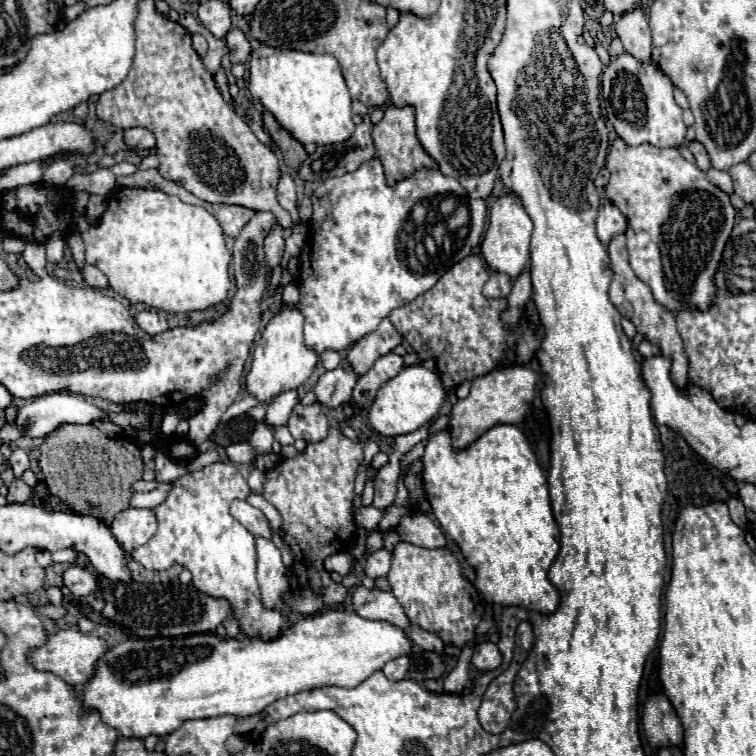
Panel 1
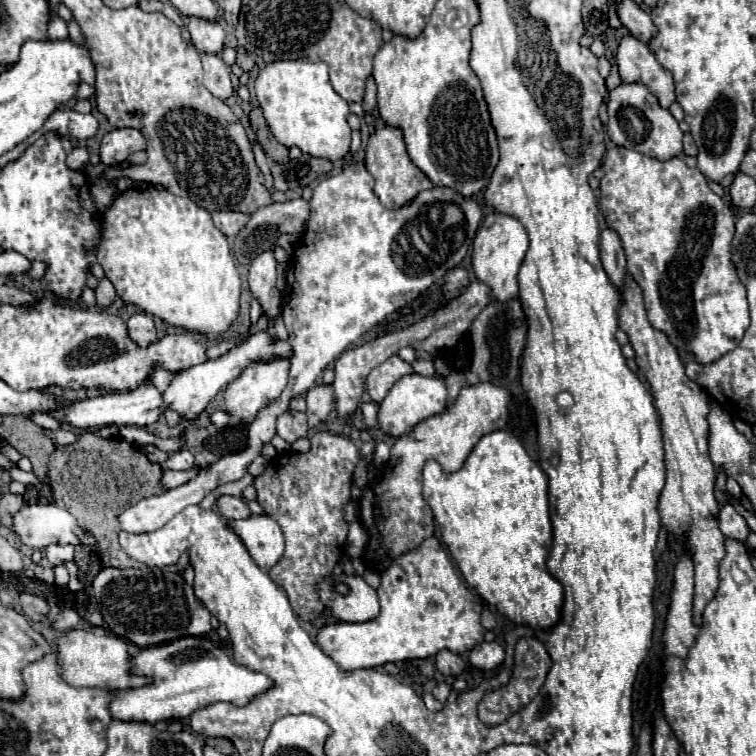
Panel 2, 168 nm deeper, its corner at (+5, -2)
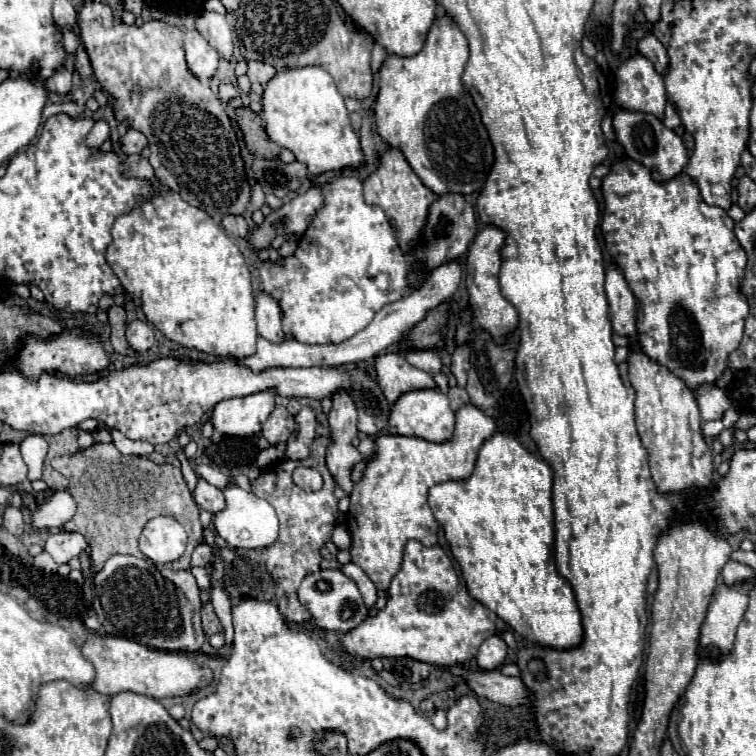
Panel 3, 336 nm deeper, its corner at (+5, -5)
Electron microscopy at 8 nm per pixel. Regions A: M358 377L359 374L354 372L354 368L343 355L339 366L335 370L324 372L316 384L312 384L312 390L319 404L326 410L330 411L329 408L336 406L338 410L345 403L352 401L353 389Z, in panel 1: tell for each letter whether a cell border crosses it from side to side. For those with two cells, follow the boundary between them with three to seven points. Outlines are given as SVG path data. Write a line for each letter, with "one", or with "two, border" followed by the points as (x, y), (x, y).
A: one

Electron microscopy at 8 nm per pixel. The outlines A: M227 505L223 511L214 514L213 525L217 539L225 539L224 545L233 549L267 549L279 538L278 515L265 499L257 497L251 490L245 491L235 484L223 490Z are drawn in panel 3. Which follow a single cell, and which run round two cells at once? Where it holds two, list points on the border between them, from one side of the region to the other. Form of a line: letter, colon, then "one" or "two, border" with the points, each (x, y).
A: one

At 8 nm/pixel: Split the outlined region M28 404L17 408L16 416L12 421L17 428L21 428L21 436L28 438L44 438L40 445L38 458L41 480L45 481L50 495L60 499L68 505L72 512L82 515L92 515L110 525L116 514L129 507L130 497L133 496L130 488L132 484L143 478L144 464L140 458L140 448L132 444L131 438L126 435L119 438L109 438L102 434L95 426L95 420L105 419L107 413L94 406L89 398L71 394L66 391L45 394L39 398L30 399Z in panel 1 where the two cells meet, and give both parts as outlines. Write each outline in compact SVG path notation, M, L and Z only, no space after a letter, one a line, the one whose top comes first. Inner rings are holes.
M66 391L45 394L39 398L30 399L27 403L17 408L16 416L12 422L17 428L21 428L21 436L28 438L44 438L63 424L90 424L95 423L95 420L107 417L107 413L94 406L89 398Z
M95 423L90 424L63 424L56 428L55 431L44 437L44 442L40 445L39 453L35 458L38 458L40 464L41 475L38 470L41 480L45 481L50 495L60 499L61 502L68 505L72 512L82 515L92 515L102 520L104 524L110 525L116 514L126 510L129 507L130 497L133 496L130 488L132 484L143 478L144 464L140 458L140 448L132 444L131 438L124 435L119 438L109 438L102 434Z

